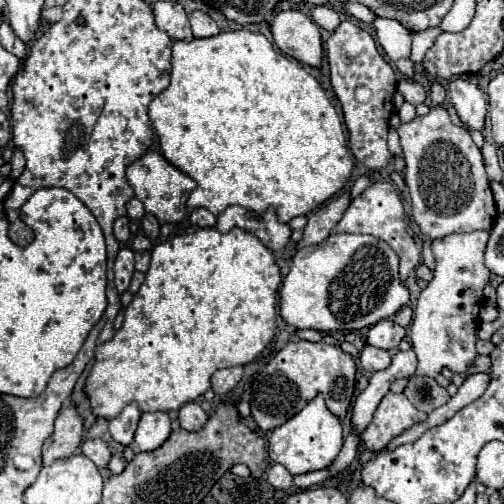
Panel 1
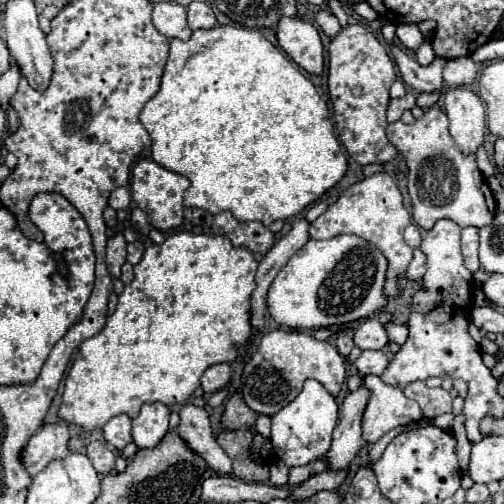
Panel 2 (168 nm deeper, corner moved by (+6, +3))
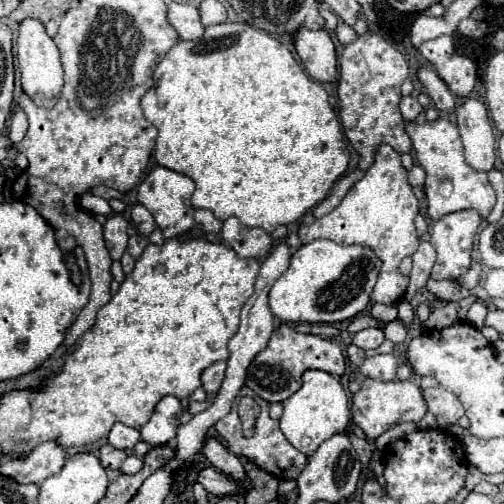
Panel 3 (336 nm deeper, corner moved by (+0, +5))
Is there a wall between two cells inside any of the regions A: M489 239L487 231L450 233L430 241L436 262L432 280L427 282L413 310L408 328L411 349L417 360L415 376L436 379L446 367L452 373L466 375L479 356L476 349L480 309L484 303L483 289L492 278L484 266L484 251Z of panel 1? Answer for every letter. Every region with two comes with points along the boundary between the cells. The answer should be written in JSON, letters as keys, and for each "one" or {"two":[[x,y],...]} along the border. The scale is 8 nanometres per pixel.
{"A":"one"}

